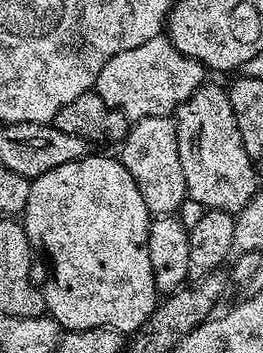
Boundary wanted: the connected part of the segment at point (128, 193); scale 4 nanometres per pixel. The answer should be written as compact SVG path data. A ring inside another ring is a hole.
M89 154L83 156L81 160L66 162L66 166L54 166L54 170L46 170L46 174L35 177L29 186L29 200L22 213L22 223L28 239L32 241L33 245L38 246L39 251L41 248L48 255L49 262L52 263L52 281L49 282L48 288L46 287L46 312L48 316L57 321L61 329L77 332L91 328L112 328L121 334L131 334L137 332L147 322L158 303L158 291L154 274L151 272L150 254L147 250L150 213L146 202L142 202L142 194L134 178L130 178L130 170L126 170L126 166L121 164L115 155Z

